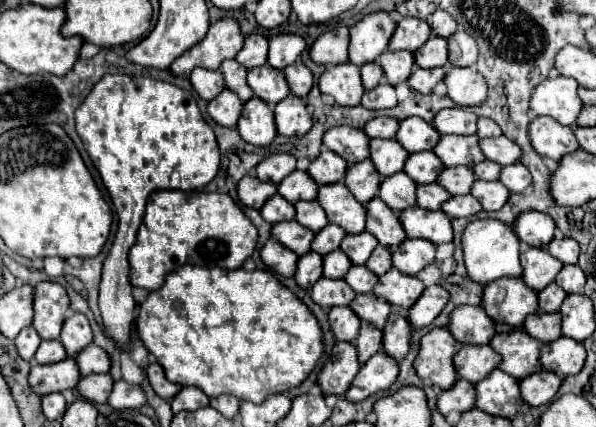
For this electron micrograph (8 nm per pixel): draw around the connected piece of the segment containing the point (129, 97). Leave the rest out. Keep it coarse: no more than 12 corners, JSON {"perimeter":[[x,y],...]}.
{"perimeter":[[106,74],[76,132],[118,214],[100,314],[126,346],[128,248],[154,190],[200,190],[220,152],[190,92]]}

